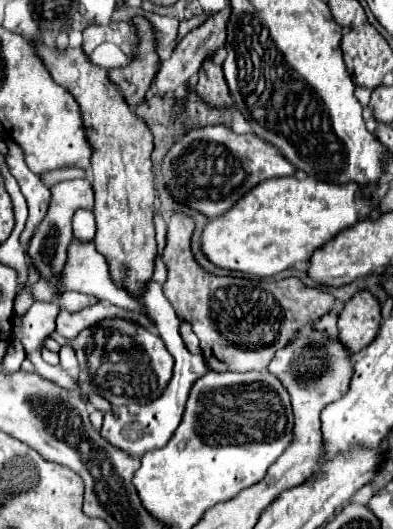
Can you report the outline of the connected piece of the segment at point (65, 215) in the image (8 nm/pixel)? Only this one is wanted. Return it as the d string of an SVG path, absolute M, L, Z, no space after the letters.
M79 178L79 180L65 180L59 184L53 184L51 188L51 200L49 200L49 208L45 218L39 222L39 226L33 232L33 238L27 246L27 256L29 262L35 266L35 270L39 272L41 278L51 278L57 280L65 268L67 262L67 248L73 240L73 232L71 232L71 216L79 210L91 210L93 206L93 190L87 178Z

